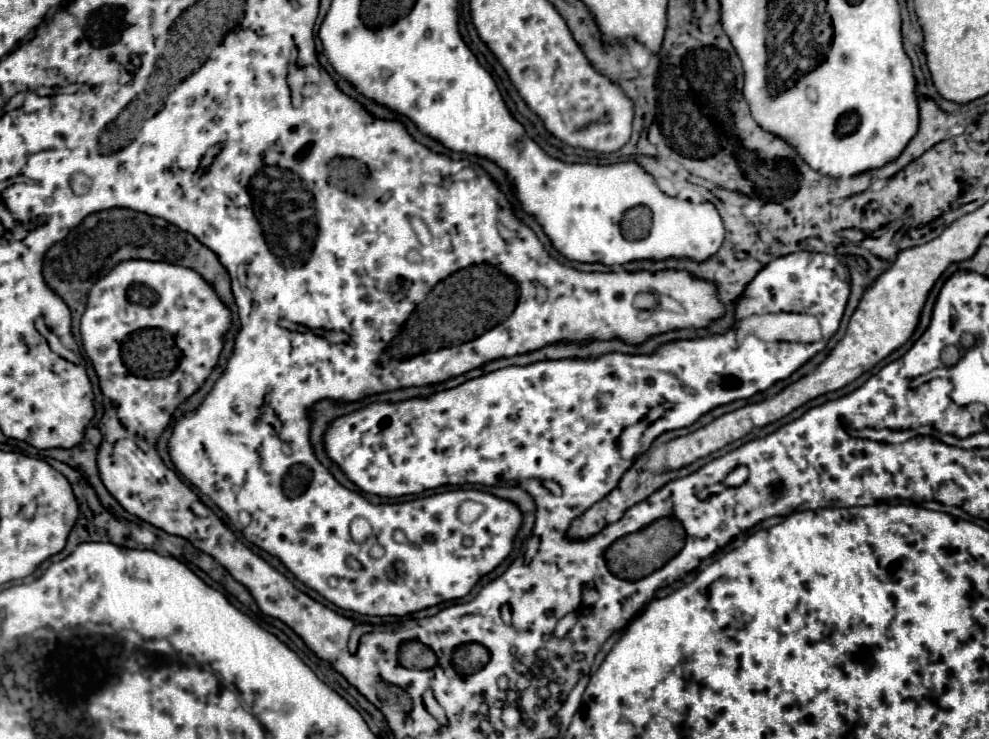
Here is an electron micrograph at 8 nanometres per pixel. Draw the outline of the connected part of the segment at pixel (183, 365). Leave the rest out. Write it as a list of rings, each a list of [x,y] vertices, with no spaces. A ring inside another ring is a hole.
[[[126,260],[100,278],[88,294],[88,306],[80,322],[84,350],[90,356],[100,378],[102,392],[116,404],[118,418],[132,434],[138,426],[146,426],[148,418],[170,416],[178,408],[178,398],[188,400],[208,380],[218,364],[224,348],[224,336],[232,328],[232,312],[218,298],[196,270],[148,260]],[[142,328],[160,328],[174,336],[182,350],[178,370],[168,378],[138,378],[120,362],[122,340]],[[180,392],[180,396],[178,396]]]

